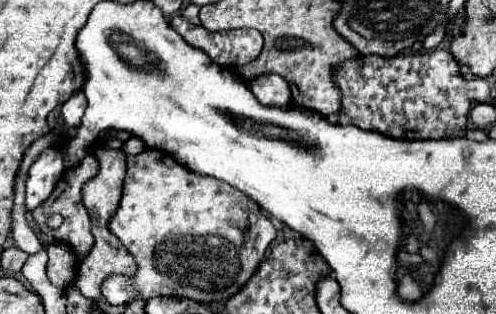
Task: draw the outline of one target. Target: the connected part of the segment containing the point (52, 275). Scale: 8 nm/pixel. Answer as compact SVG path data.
M52 243L48 247L48 279L54 287L64 289L74 281L74 273L76 273L76 257L74 253L62 245L62 243Z

